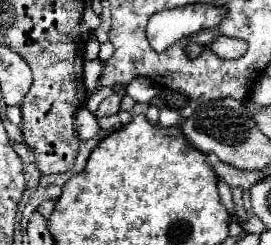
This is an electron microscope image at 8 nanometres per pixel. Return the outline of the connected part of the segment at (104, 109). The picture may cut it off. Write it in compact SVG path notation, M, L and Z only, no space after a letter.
M113 93L111 97L107 97L101 105L99 105L99 109L97 109L97 117L107 117L107 115L113 115L113 113L119 113L121 111L121 95L117 95L117 93Z

